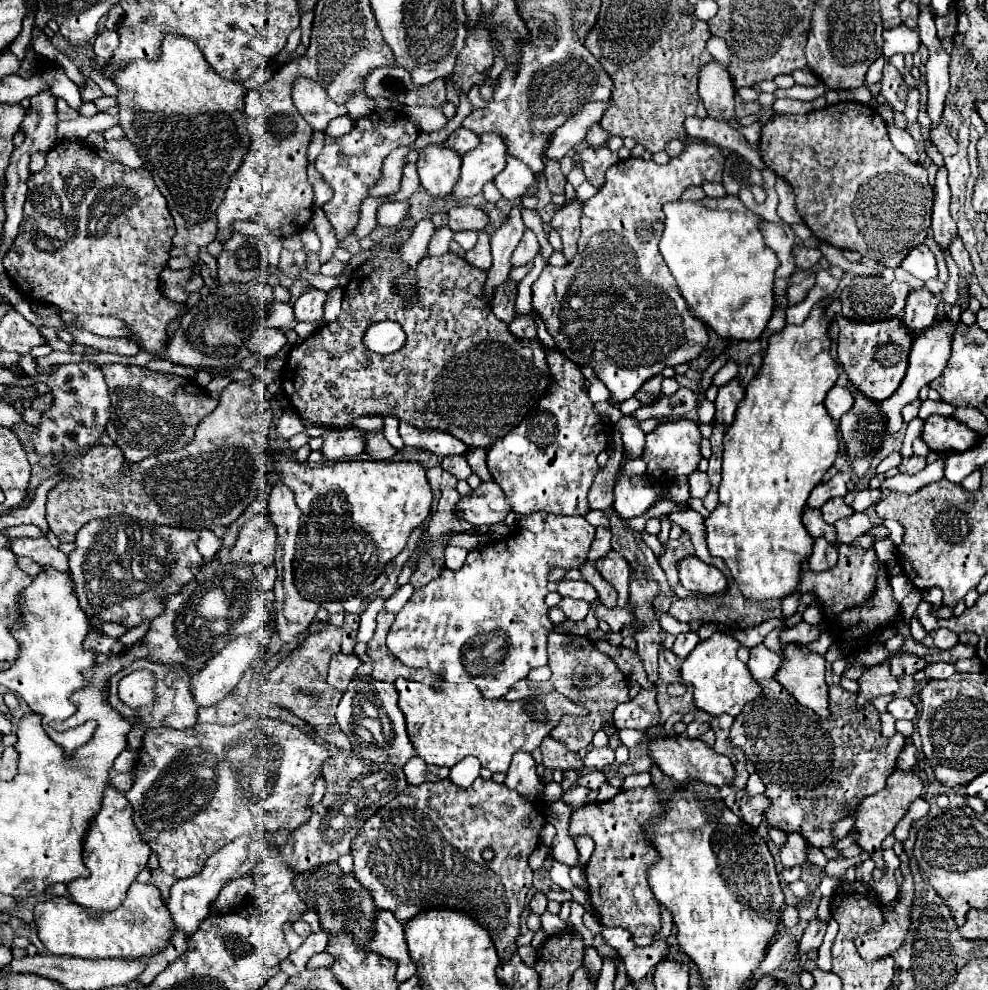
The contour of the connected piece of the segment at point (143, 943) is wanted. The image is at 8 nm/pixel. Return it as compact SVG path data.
M134 880L126 892L126 900L110 912L102 916L92 916L80 904L74 904L68 896L50 896L46 902L38 902L34 908L34 922L38 926L38 938L42 944L56 956L76 956L76 958L134 958L140 954L148 954L148 950L156 950L156 946L166 946L170 940L168 934L168 908L156 890L154 884Z

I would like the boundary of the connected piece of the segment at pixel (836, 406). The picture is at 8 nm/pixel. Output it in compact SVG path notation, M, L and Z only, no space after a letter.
M836 384L824 398L824 406L834 420L840 420L840 416L852 408L852 402L854 402L854 398L852 398L850 390L840 384Z

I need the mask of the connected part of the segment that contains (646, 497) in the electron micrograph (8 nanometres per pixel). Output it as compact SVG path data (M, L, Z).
M636 476L632 480L622 478L616 482L612 508L622 520L636 518L656 502L658 492L660 486L656 486L656 482L652 482L652 478L648 476Z

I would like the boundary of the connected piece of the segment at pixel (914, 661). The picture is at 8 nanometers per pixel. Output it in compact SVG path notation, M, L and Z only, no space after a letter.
M910 652L896 654L896 656L888 658L886 662L890 664L890 668L892 668L892 674L894 674L896 678L900 678L900 676L910 676L910 674L916 674L916 672L924 670L924 668L926 668L926 664L928 664L924 658L918 658L916 654L910 654Z

